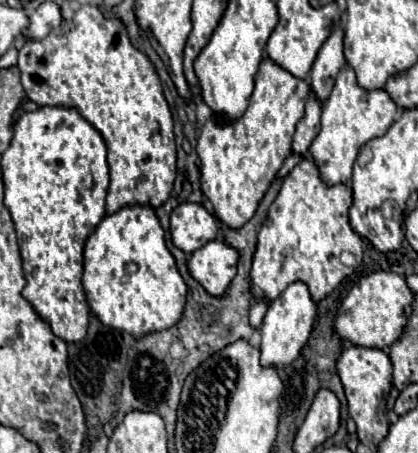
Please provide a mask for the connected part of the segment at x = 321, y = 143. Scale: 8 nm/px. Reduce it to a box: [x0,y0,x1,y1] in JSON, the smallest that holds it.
[311,64,397,184]

